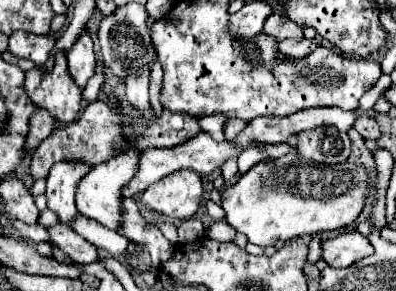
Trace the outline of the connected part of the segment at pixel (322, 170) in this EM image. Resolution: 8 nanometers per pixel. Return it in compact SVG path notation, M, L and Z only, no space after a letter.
M289 152L281 158L255 164L233 186L227 186L221 192L221 208L225 210L225 222L231 228L235 228L239 234L245 234L251 244L257 244L261 248L279 246L281 242L287 242L299 236L339 230L343 226L349 226L353 220L357 220L367 194L365 180L367 180L365 168L353 162L325 166L309 158L303 158L299 152Z

